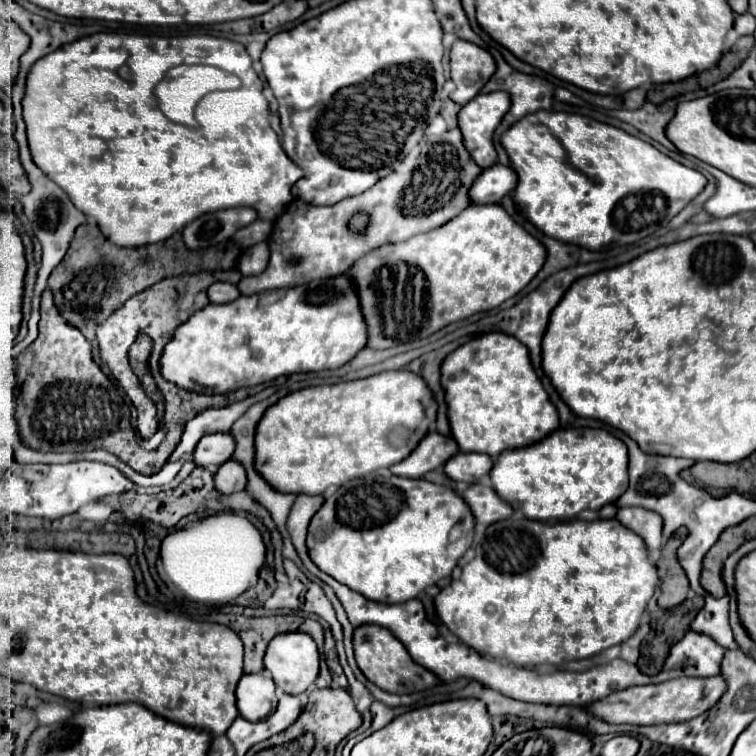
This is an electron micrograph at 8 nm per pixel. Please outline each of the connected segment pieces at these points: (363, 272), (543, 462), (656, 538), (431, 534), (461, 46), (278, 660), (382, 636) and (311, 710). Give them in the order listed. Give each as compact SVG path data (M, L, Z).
M470 204L462 214L444 226L412 236L406 242L384 244L358 258L346 272L354 282L362 316L368 328L368 348L392 348L414 340L424 340L440 328L464 320L476 312L500 306L504 300L518 294L542 268L546 260L544 246L518 226L500 204Z
M560 427L526 448L504 450L490 470L490 480L496 494L504 502L512 502L512 508L522 510L526 518L544 522L550 518L576 518L582 510L600 510L624 494L628 486L628 450L622 440L602 428Z
M620 508L616 518L628 530L634 530L642 536L648 550L660 550L662 546L662 518L644 508Z
M364 476L364 478L356 478L356 480L350 480L346 484L342 484L340 488L336 488L336 492L332 492L330 496L324 498L324 504L322 508L314 514L314 518L310 520L310 526L308 526L308 538L306 538L306 548L308 548L308 554L310 554L310 560L322 570L326 572L328 576L332 576L334 580L338 580L340 584L348 586L348 588L354 588L356 592L360 592L364 598L368 600L376 600L376 602L384 602L384 604L398 604L398 602L408 602L412 598L416 598L424 588L436 584L438 580L450 576L452 568L456 566L458 558L468 550L468 546L472 544L472 532L474 532L474 516L468 508L468 504L454 492L450 490L448 486L442 486L442 484L434 484L434 482L428 482L424 478L418 478L418 480L412 480L412 478L400 478L400 476Z
M456 40L450 50L450 76L456 90L450 100L458 106L468 104L494 74L494 58L472 42Z
M288 632L288 634L278 634L278 638L272 638L266 656L264 656L264 668L272 674L272 680L276 686L286 692L286 694L302 694L306 692L314 680L318 678L320 672L320 654L318 646L312 640L312 636L302 634L302 632Z
M362 626L354 630L354 656L358 662L358 668L364 672L364 676L376 684L378 688L382 688L384 692L390 694L410 694L410 692L424 692L432 686L442 684L440 678L434 678L434 674L430 674L430 670L422 670L422 666L418 666L408 650L402 646L402 642L398 642L390 630L384 630L380 626Z
M338 688L338 690L314 690L312 694L308 694L308 704L302 710L302 714L296 718L296 722L292 726L288 726L284 732L280 732L268 740L290 742L294 738L300 738L302 734L312 734L316 744L314 744L310 754L334 754L338 742L344 740L350 732L354 732L360 724L362 724L362 716L356 710L354 700L346 690L342 690L342 688Z

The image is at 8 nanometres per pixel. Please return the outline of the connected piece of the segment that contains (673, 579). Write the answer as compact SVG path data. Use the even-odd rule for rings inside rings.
M674 534L666 546L662 548L662 554L660 554L660 560L656 564L658 568L658 574L660 574L660 594L658 594L658 606L660 608L674 608L678 604L682 604L686 598L688 598L688 592L690 592L690 586L688 586L688 580L676 560L676 548L680 546L684 536L678 536Z

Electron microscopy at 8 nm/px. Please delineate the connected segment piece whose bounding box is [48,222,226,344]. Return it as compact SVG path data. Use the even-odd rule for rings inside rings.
M86 222L76 230L70 250L62 260L64 264L60 262L52 270L48 278L48 288L54 294L54 304L58 312L68 320L68 324L76 326L90 340L90 344L94 344L96 326L104 322L114 310L118 310L128 298L150 288L162 278L184 272L188 274L202 272L202 264L204 270L216 270L218 264L224 260L222 256L226 256L222 246L204 250L204 254L202 252L184 254L180 238L168 238L166 242L142 248L120 248L108 242L100 234L96 224Z

